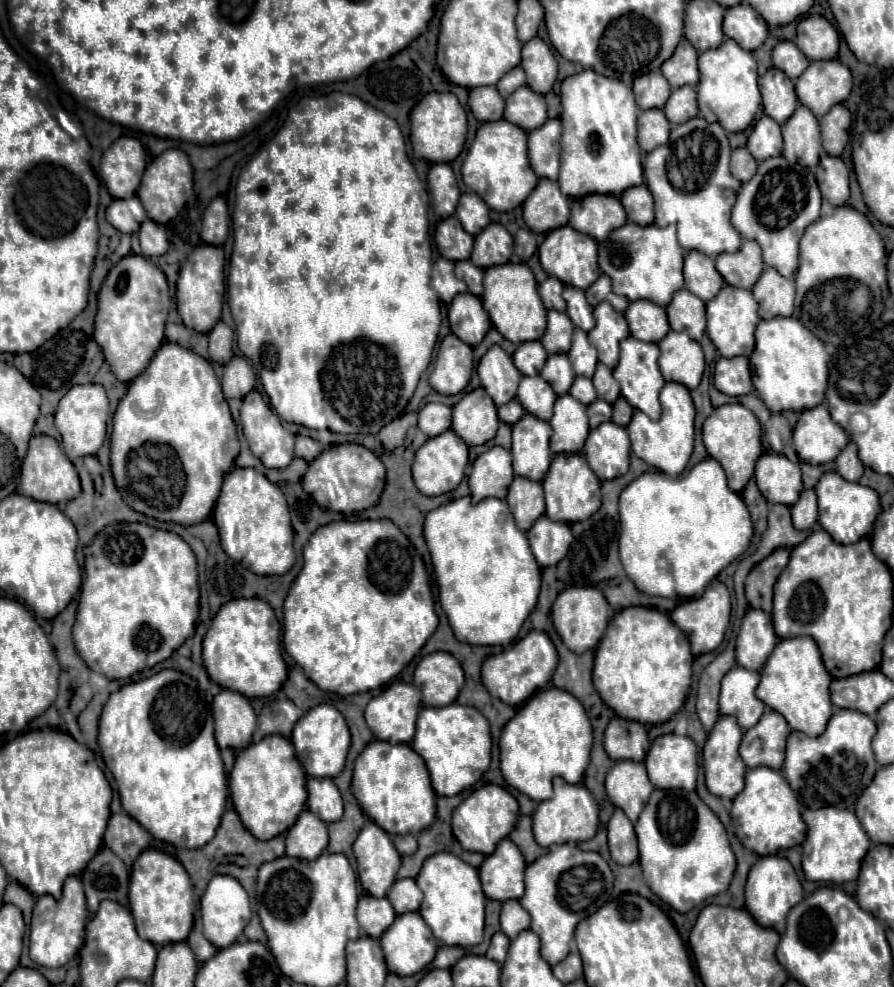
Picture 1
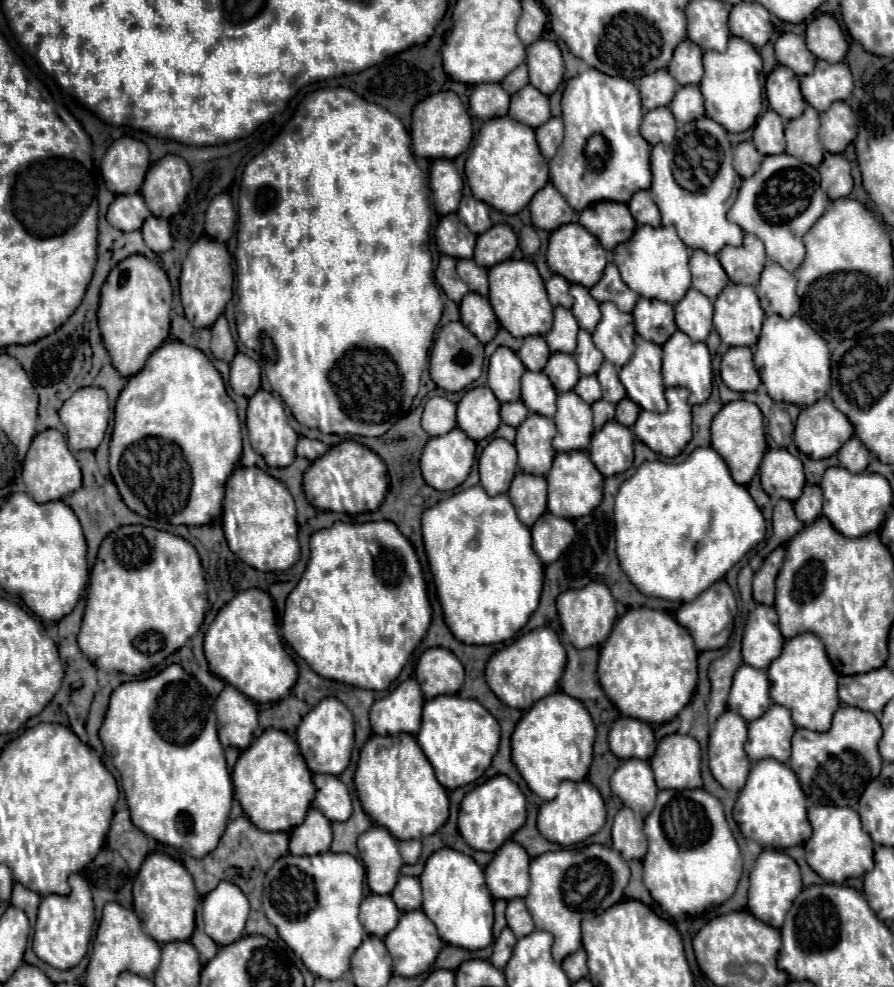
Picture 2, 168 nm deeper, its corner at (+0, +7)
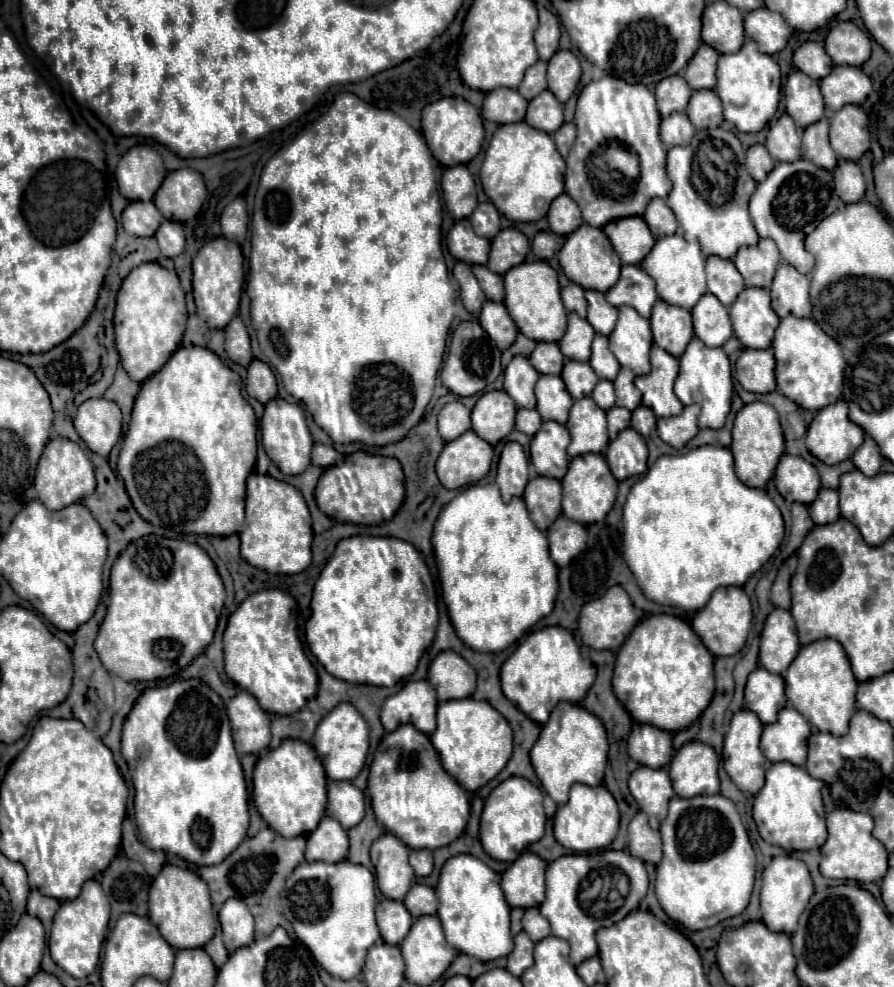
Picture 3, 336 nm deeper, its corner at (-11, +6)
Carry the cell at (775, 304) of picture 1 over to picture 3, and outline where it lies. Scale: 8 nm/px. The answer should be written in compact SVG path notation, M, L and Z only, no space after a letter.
M781 264L771 284L771 306L779 318L793 314L797 318L811 318L809 276L797 272L789 264Z

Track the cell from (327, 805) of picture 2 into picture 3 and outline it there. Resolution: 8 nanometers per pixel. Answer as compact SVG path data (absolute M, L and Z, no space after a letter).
M329 780L327 782L327 814L337 818L345 830L357 826L365 814L363 808L363 792L345 780Z

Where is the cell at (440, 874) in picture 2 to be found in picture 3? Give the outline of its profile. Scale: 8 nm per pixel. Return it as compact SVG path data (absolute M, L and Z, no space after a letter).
M471 854L449 858L441 868L435 892L439 898L437 916L443 924L445 938L453 948L483 962L507 956L509 950L513 950L513 938L509 932L511 908L505 902L497 872L493 872L485 862Z

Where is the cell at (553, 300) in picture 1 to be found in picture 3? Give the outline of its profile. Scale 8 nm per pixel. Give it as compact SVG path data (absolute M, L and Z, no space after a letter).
M569 284L567 288L563 288L561 298L563 298L563 304L565 304L567 312L577 312L577 314L581 314L581 318L585 316L587 300L585 300L583 288L579 284Z

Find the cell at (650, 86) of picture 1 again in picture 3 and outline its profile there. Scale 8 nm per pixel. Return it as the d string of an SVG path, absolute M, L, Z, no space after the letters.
M675 74L659 80L655 86L655 98L661 116L669 116L671 112L683 112L691 98L691 92L693 90L683 80L683 76Z

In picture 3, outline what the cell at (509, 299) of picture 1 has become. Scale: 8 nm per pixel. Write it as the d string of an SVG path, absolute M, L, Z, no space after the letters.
M523 262L513 266L503 276L505 280L505 308L517 324L519 332L535 342L559 342L567 326L567 310L559 296L557 272L547 262Z

